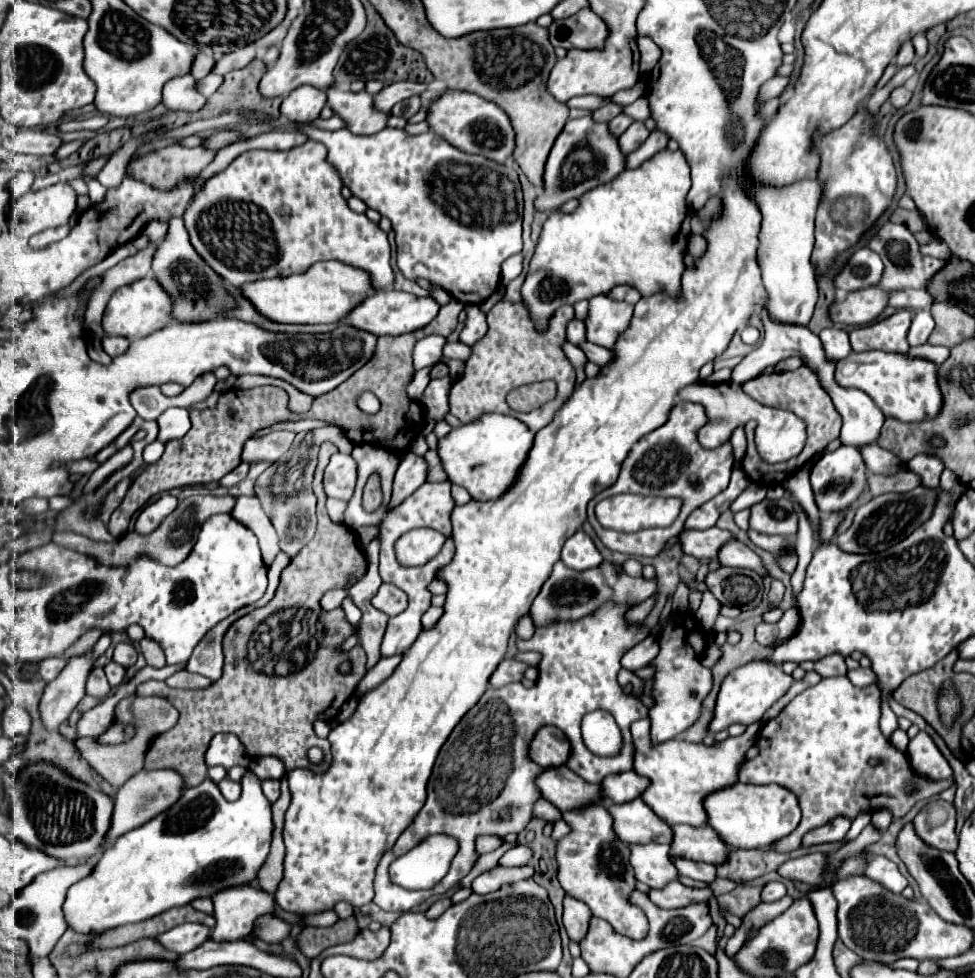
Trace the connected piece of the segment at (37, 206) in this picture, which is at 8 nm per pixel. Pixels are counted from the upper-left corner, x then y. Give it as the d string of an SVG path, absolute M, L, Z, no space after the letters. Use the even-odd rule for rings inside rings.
M62 183L50 185L40 191L30 191L16 199L16 219L26 219L28 231L22 235L34 235L48 227L68 223L76 209L76 193ZM32 223L32 227L30 227Z

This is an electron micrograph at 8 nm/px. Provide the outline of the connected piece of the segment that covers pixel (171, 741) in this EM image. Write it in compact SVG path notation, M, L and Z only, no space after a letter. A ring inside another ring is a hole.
M326 443L318 457L318 469L314 475L318 531L282 571L274 599L238 619L224 635L224 675L200 691L178 691L168 687L164 681L144 681L136 687L138 695L166 697L180 711L178 723L154 739L144 765L146 769L178 769L184 775L186 787L200 785L202 755L216 733L236 733L250 757L274 755L286 763L286 771L304 767L322 773L328 769L330 745L316 737L312 723L318 717L324 717L332 703L334 713L338 713L366 673L366 653L362 647L354 647L350 651L340 649L352 631L344 611L324 611L320 605L326 591L346 587L352 577L360 581L366 575L366 559L362 549L358 549L356 535L350 533L346 525L332 523L326 511L324 469L336 451L338 449L332 443ZM346 659L354 665L352 673L338 677L338 665ZM312 747L320 747L324 751L322 763L312 763L308 759L308 751Z

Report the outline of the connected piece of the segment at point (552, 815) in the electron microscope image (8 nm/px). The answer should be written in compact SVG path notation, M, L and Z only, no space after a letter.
M538 799L538 801L536 801L536 805L534 805L534 815L542 817L542 819L546 819L546 821L558 821L558 819L562 819L560 809L556 809L556 807L554 807L550 801L546 801L546 799Z

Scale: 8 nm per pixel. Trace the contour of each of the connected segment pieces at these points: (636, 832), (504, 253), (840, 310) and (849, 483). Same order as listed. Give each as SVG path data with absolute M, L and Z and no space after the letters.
M640 797L622 805L610 805L608 811L614 817L614 831L630 845L670 845L674 839L670 825L666 825L666 821L662 821Z
M288 123L320 141L328 149L328 163L338 171L342 183L360 197L370 209L392 221L398 247L398 267L408 279L428 279L432 285L446 289L462 303L482 303L500 285L500 265L522 251L522 189L518 173L486 157L468 155L454 149L436 133L410 135L404 129L386 127L376 135L360 137L348 129L324 131L310 125Z
M866 287L862 291L852 291L842 303L830 307L830 317L834 323L844 325L868 325L880 317L888 307L888 295L880 287Z
M842 445L834 453L826 453L826 457L820 457L812 467L810 483L812 483L814 499L816 499L820 513L830 515L830 513L838 513L838 511L854 507L856 501L868 491L866 463L862 461L860 449L852 445Z

